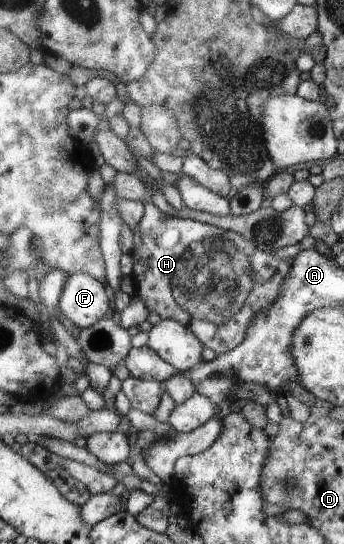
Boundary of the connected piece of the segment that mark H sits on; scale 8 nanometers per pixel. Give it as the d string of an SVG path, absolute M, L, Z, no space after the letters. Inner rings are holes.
M146 201L143 204L144 217L142 217L142 221L138 223L138 227L132 229L134 248L130 254L133 259L133 271L130 275L135 282L136 295L144 299L144 303L146 303L146 307L148 307L151 313L157 313L162 320L174 319L178 321L178 323L182 323L188 331L191 331L198 337L200 343L202 343L204 347L212 349L217 355L232 351L232 349L238 347L238 345L242 343L243 339L246 339L246 329L250 327L250 323L254 321L254 315L258 315L260 311L270 309L270 307L276 303L278 295L280 295L280 289L282 289L282 283L284 283L286 275L290 273L288 261L278 259L278 257L270 255L270 252L258 249L258 246L253 241L244 239L242 235L234 233L234 231L224 230L222 227L195 221L195 219L169 217L152 204L152 201Z

